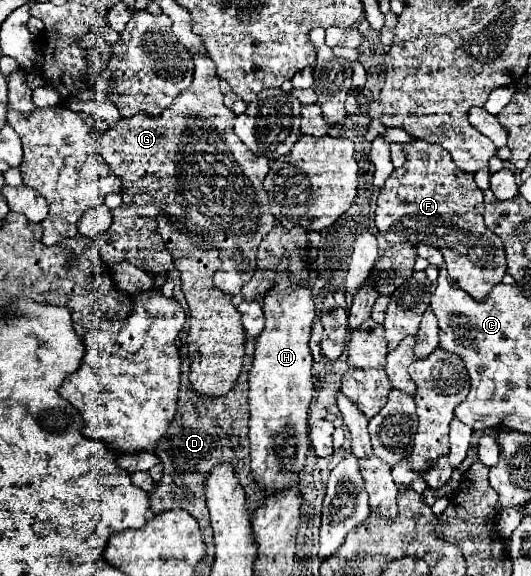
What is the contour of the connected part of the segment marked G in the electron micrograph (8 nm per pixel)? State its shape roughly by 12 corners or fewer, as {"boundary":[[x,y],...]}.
{"boundary":[[211,58],[99,150],[123,182],[107,266],[168,275],[165,212],[215,240],[235,296],[275,222],[269,160],[233,132]]}

